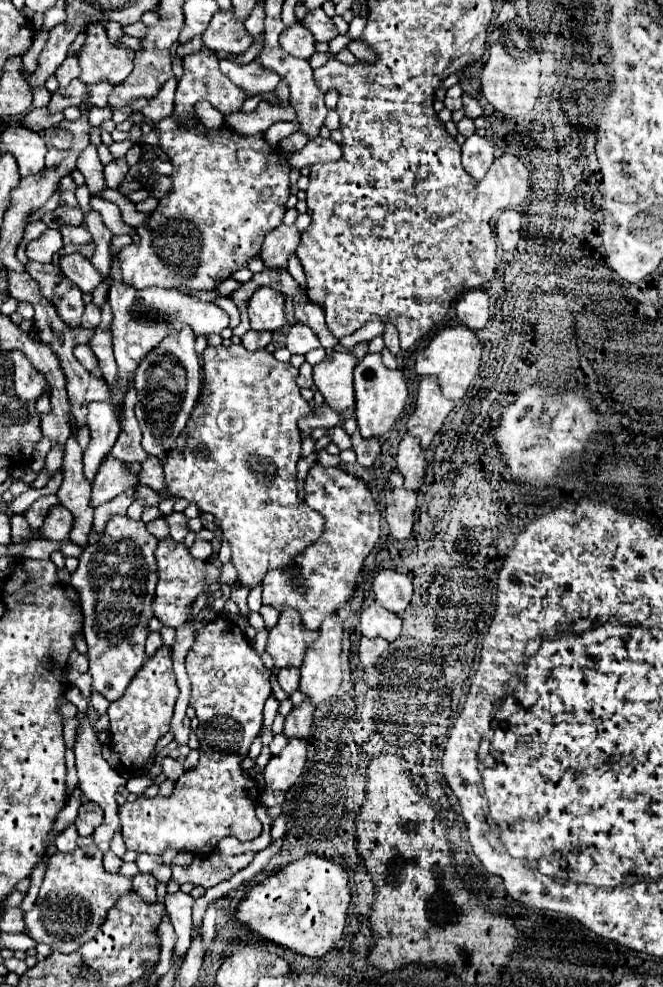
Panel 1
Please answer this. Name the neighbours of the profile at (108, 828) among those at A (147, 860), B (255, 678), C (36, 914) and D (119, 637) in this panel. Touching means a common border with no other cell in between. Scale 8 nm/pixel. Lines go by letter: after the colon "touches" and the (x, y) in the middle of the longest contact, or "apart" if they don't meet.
A: apart
B: touches (119, 818)
C: touches (98, 847)
D: apart

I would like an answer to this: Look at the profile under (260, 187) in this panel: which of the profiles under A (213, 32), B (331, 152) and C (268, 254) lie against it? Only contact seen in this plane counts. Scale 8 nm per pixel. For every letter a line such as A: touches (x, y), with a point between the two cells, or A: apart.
A: touches (209, 48)
B: touches (287, 160)
C: touches (264, 238)

